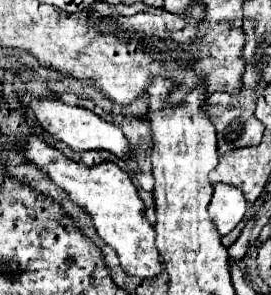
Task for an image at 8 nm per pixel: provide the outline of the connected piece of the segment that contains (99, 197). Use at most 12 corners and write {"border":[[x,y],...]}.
{"border":[[39,137],[23,153],[117,251],[127,275],[163,261],[131,177],[85,167]]}

